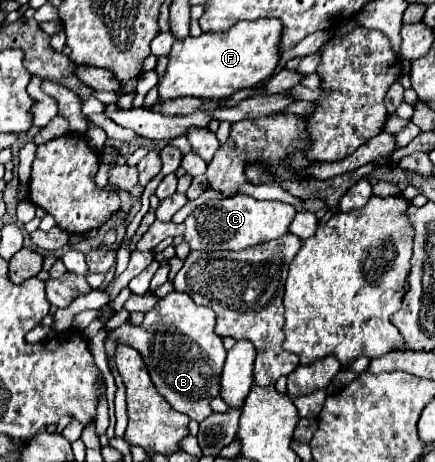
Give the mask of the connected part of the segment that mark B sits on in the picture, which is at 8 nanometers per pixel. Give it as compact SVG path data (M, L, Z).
M172 291L158 305L146 313L140 325L124 321L108 333L110 339L130 345L144 357L148 373L160 395L180 413L202 423L212 415L210 401L220 397L220 377L226 361L222 337L214 333L216 315L208 307L196 305L186 293Z

